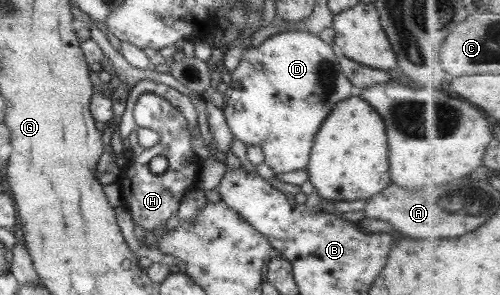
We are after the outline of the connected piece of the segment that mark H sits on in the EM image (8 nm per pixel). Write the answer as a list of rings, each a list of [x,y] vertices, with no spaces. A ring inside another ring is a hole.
[[[151,93],[139,95],[133,107],[133,120],[138,128],[147,128],[158,134],[159,142],[157,146],[147,151],[138,145],[134,132],[129,134],[128,167],[121,172],[118,191],[121,191],[123,199],[131,197],[127,199],[125,209],[131,214],[132,222],[141,226],[143,231],[158,234],[164,230],[165,221],[175,215],[187,191],[195,189],[201,161],[191,151],[191,134],[186,130],[185,118],[166,100]],[[158,155],[167,159],[167,168],[163,174],[153,174],[147,166],[151,158]]]

